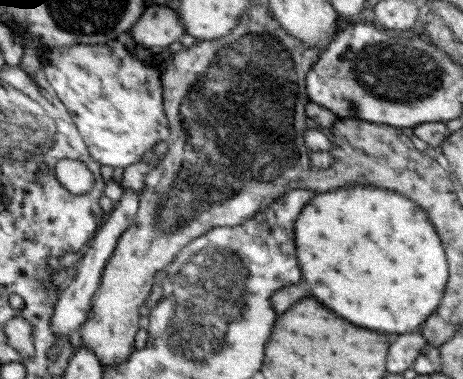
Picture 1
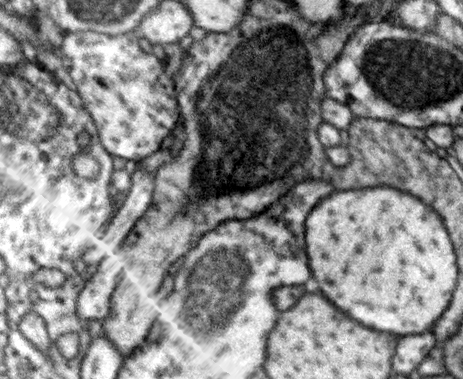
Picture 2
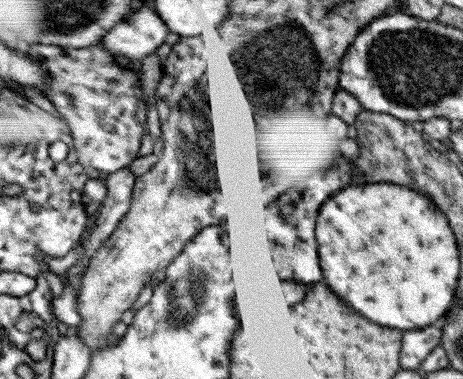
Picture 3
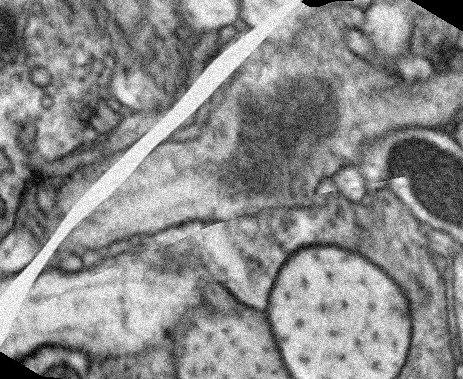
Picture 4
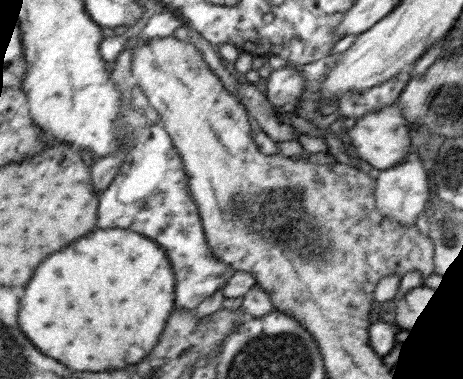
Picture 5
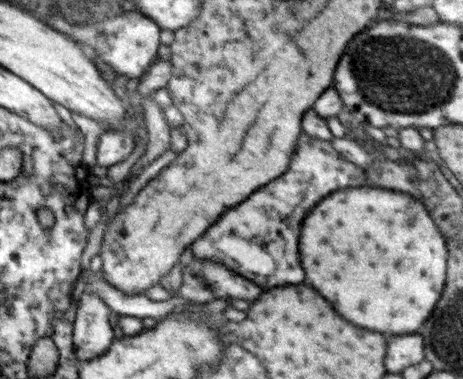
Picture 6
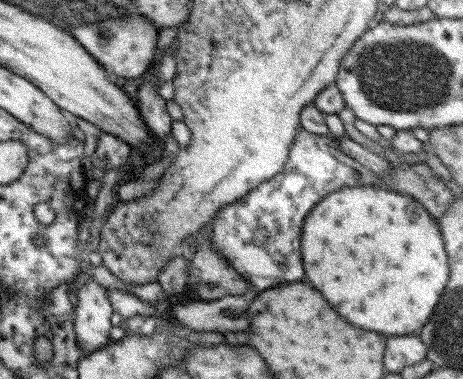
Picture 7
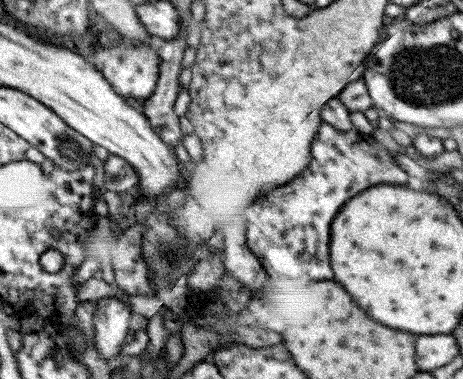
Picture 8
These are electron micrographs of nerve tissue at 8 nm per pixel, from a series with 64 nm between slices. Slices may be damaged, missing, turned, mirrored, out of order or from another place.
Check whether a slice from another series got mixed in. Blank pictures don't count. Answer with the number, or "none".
none

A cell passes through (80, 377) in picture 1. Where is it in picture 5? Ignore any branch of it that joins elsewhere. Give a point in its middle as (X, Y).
(108, 8)

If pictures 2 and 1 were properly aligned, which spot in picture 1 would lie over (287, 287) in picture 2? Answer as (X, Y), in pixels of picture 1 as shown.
(278, 290)

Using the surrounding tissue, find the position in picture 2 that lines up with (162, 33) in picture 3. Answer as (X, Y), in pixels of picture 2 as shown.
(182, 26)

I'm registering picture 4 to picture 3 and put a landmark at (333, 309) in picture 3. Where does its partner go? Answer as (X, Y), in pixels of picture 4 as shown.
(258, 343)

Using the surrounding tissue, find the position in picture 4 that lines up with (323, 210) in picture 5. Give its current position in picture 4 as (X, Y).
(273, 91)

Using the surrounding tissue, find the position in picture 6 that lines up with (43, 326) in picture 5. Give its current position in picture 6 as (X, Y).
(415, 304)

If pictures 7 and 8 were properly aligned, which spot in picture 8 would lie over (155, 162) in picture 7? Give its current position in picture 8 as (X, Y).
(167, 181)

